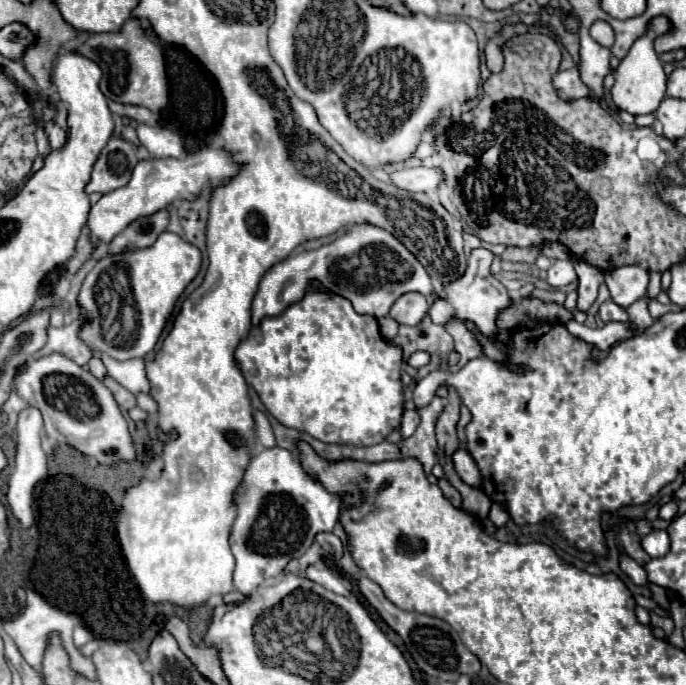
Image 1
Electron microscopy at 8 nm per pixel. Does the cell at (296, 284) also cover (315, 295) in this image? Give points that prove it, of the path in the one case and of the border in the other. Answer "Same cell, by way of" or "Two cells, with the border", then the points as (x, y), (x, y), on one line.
Two cells, with the border (285, 310), (288, 306), (292, 306), (292, 304), (302, 300), (311, 281), (320, 281), (325, 287), (328, 287), (328, 290), (333, 290), (343, 296)

